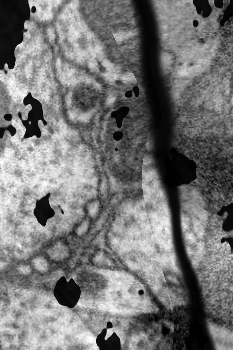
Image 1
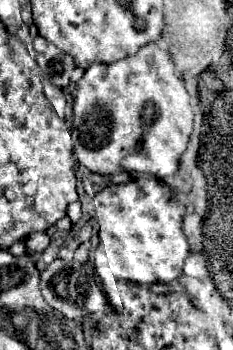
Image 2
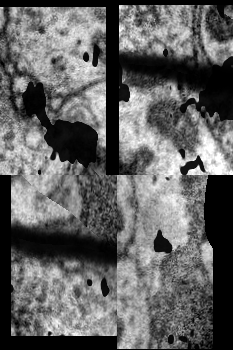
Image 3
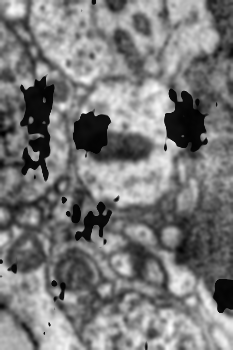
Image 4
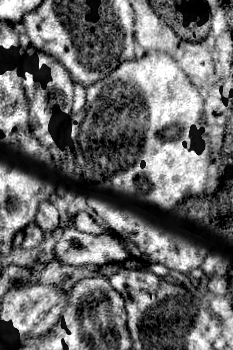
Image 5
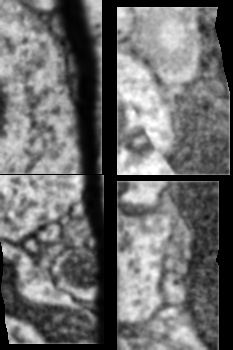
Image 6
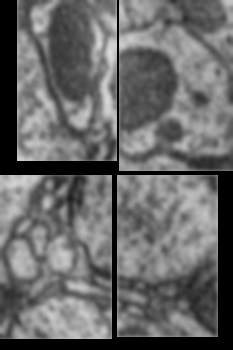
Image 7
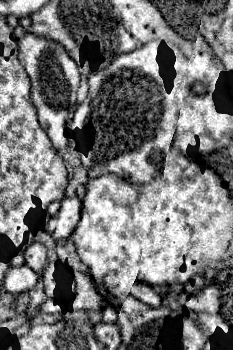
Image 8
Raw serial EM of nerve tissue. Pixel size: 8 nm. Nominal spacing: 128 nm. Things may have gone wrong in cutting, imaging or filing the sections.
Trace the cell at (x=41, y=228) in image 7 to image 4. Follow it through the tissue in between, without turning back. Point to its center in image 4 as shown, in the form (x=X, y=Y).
(x=28, y=216)

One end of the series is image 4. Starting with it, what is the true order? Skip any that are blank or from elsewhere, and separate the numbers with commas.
4, 3, 2, 6, 1, 5, 8, 7

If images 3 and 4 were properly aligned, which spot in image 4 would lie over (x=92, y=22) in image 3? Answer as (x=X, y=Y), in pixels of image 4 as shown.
(x=117, y=10)

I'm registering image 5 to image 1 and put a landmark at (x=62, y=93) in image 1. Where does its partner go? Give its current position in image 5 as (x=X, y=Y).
(x=32, y=100)

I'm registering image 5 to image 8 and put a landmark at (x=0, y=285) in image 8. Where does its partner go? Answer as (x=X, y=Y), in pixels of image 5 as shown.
(x=12, y=257)

